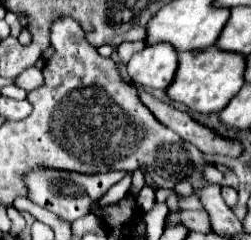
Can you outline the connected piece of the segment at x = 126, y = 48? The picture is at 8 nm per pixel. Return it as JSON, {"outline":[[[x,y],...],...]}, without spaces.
{"outline":[[[143,41],[124,42],[116,48],[116,51],[123,63],[128,63],[131,57],[145,47]]]}

